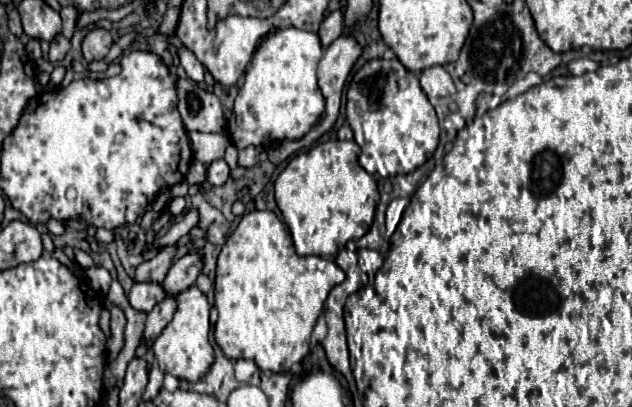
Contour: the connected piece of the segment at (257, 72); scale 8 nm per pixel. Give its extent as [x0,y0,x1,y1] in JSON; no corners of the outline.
[228,26,324,150]

